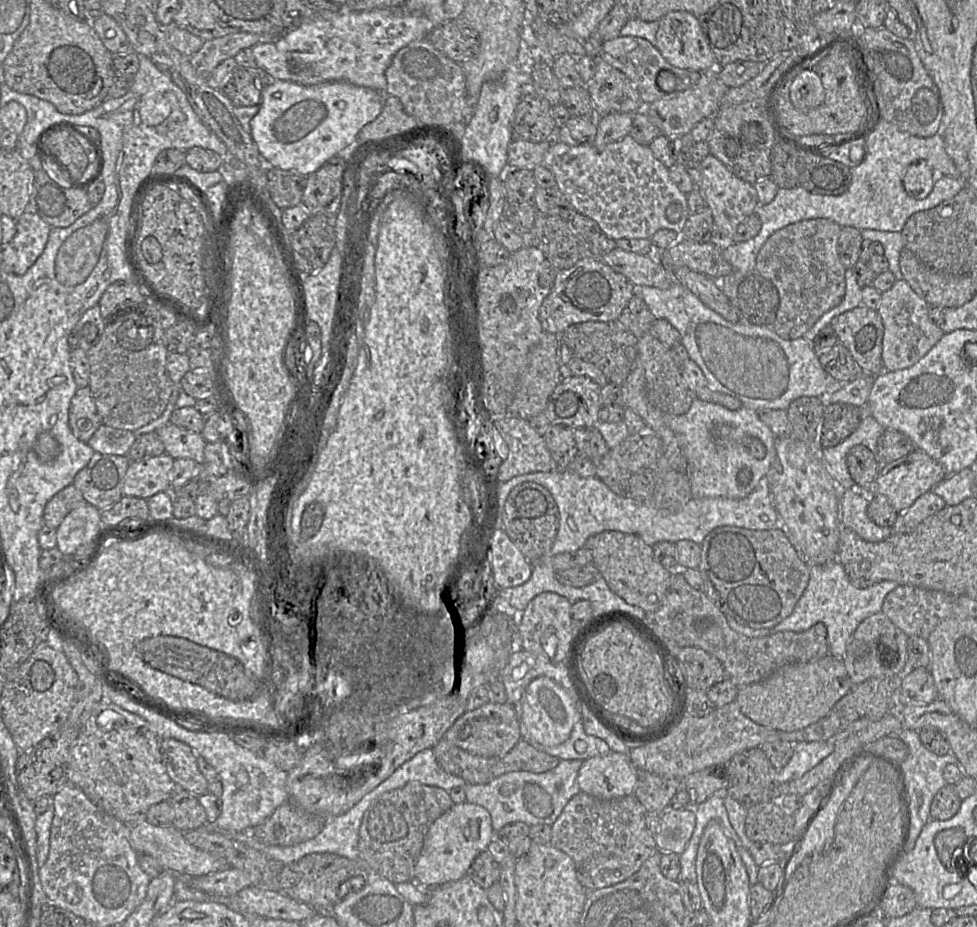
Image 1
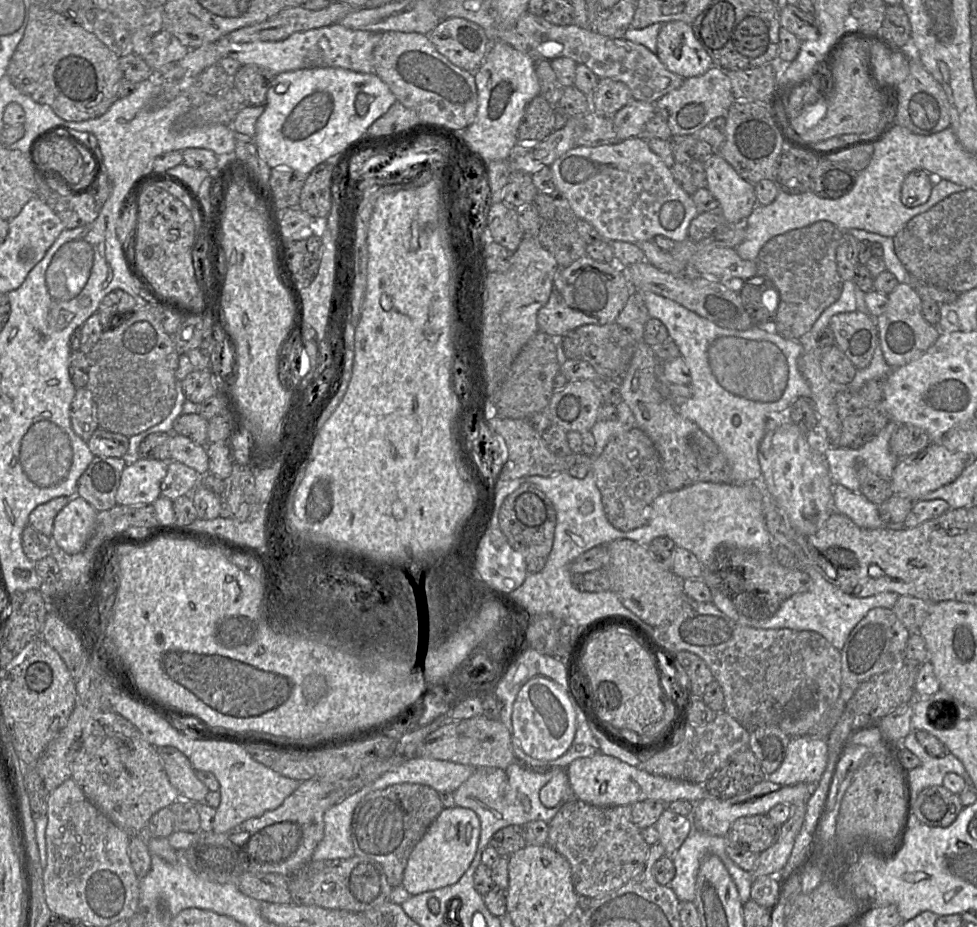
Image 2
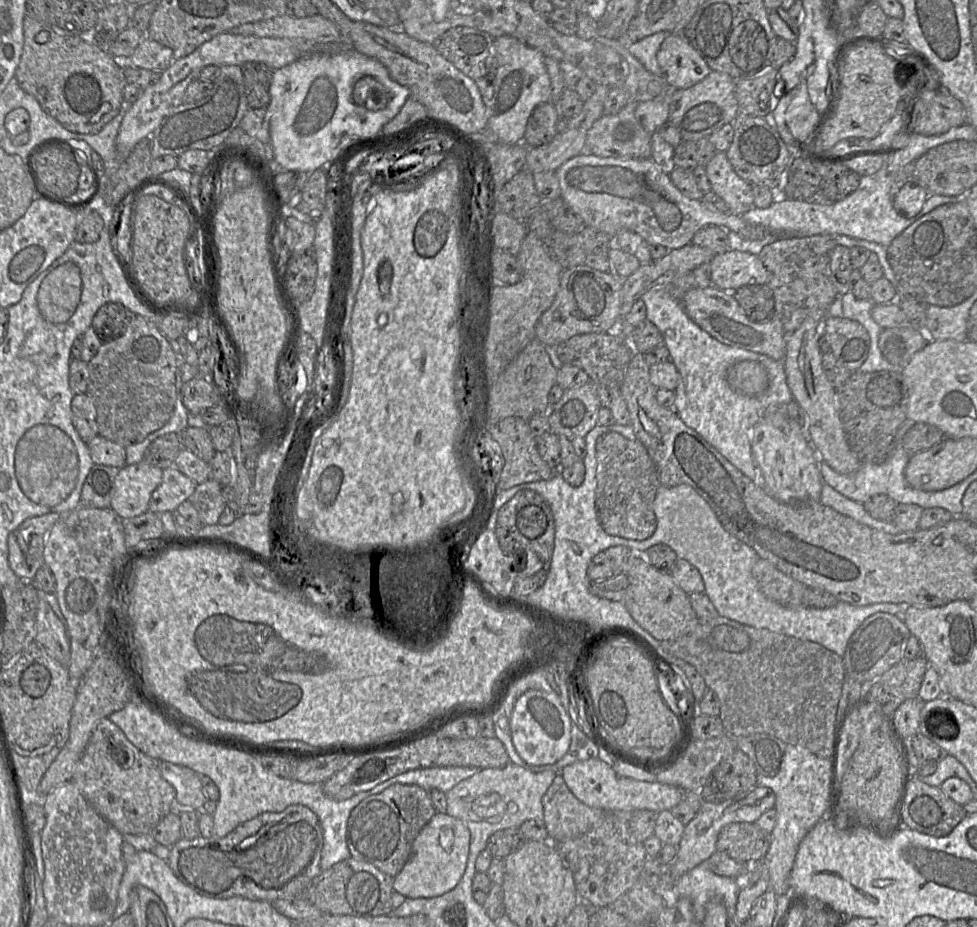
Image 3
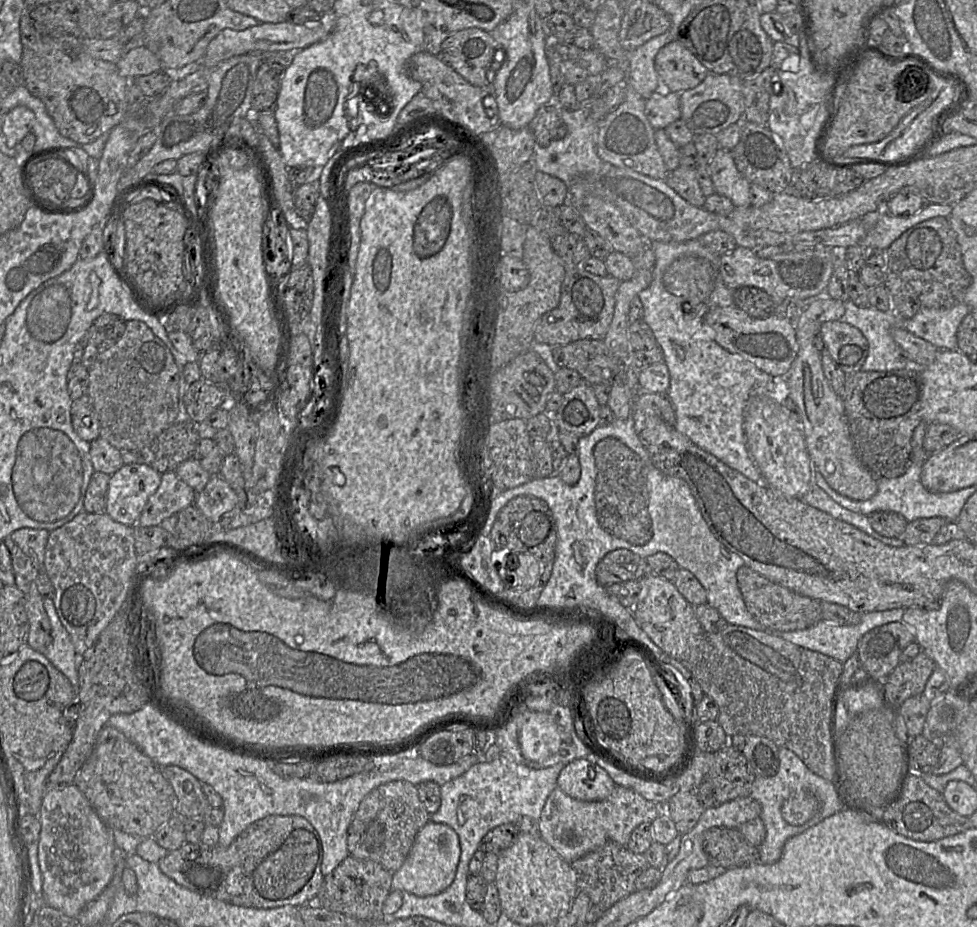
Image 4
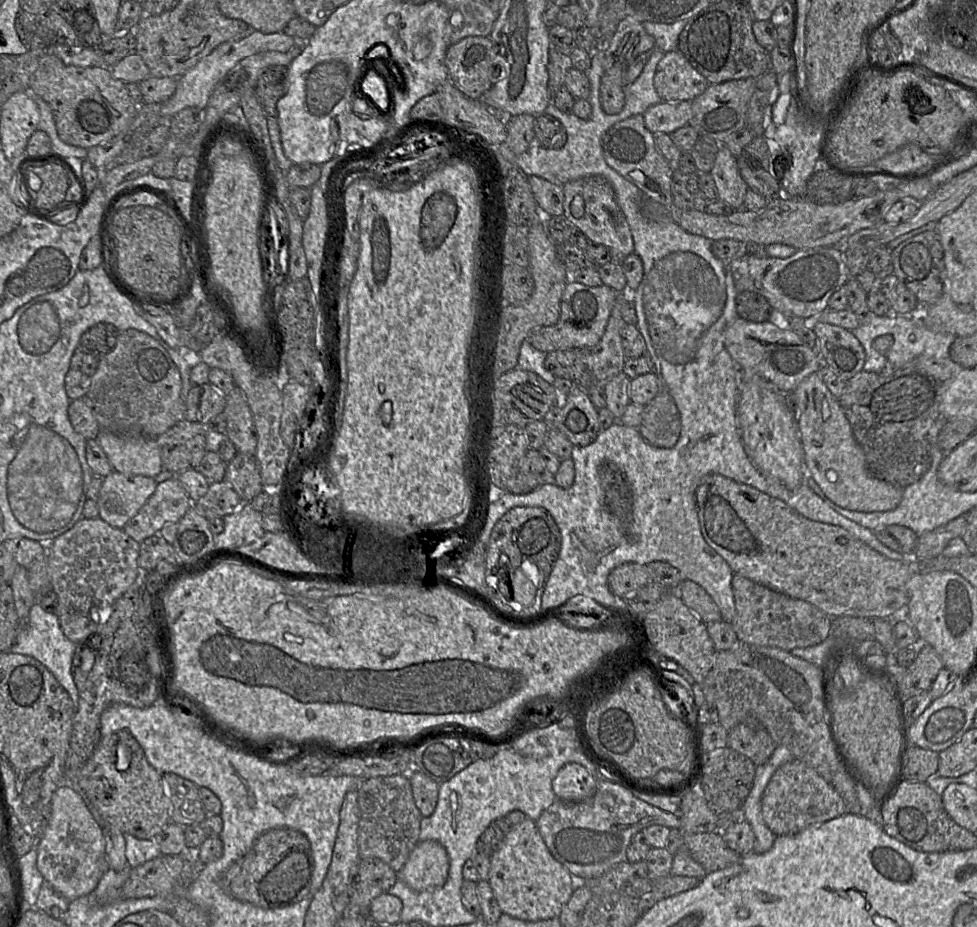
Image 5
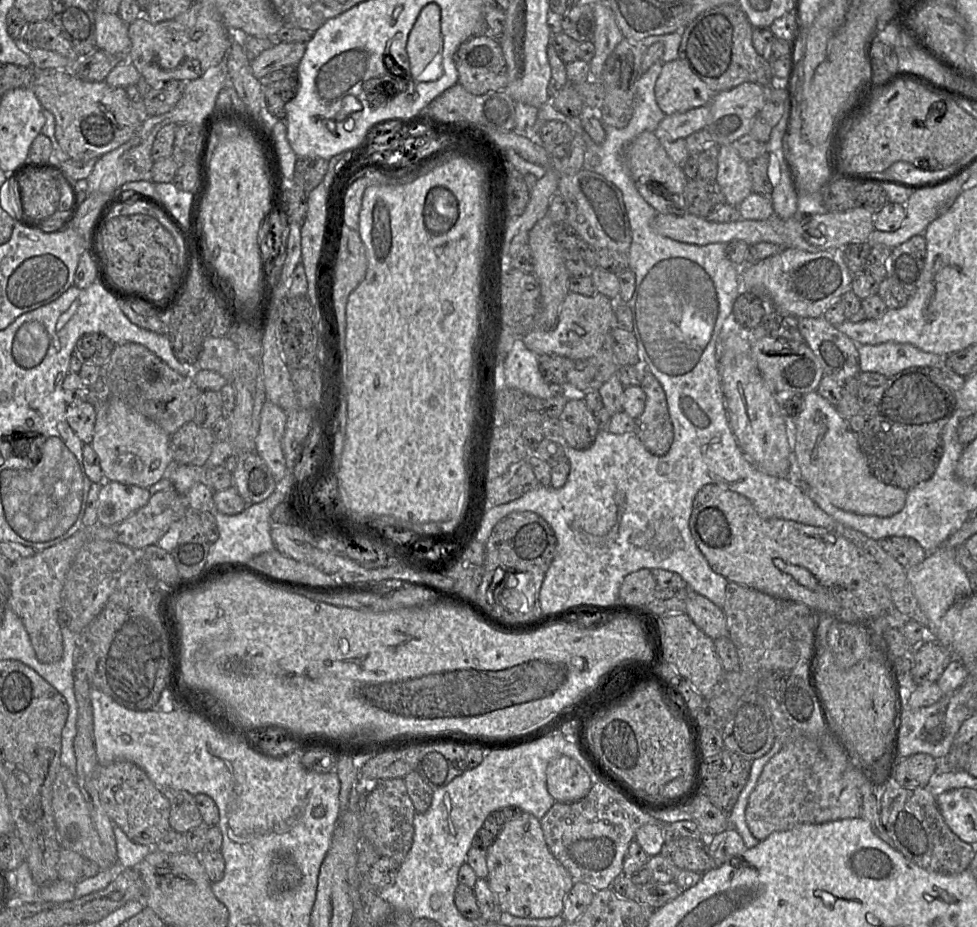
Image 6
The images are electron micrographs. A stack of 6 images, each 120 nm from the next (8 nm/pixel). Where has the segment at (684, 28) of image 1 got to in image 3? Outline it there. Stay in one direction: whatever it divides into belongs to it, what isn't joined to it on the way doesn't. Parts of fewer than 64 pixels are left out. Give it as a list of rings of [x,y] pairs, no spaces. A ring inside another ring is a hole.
[[[671,33],[660,45],[657,61],[672,89],[687,89],[706,78],[711,68],[682,35]]]

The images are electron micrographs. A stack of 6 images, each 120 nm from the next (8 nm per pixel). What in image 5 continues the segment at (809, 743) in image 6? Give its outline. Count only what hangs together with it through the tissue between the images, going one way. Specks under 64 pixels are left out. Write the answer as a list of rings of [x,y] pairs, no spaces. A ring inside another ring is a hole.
[[[795,758],[772,775],[761,799],[761,812],[767,827],[780,836],[796,834],[811,825],[834,819],[845,814],[846,809],[837,791],[814,769]]]

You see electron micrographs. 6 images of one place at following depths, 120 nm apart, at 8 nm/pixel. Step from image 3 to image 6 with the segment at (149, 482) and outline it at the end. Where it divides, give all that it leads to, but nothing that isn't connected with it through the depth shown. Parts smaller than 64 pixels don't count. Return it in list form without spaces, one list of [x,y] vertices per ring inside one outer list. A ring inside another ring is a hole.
[[[105,481],[98,495],[98,523],[102,525],[120,523],[145,506],[150,497],[147,488]]]

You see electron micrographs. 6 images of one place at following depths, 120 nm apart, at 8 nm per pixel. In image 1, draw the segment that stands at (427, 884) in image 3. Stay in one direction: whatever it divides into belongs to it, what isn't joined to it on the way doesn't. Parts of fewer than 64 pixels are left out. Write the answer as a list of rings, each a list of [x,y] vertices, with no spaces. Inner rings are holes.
[[[466,801],[454,804],[429,828],[414,867],[414,881],[395,884],[396,890],[410,904],[424,904],[428,889],[457,881],[467,875],[474,859],[487,850],[493,837],[491,816],[485,808]]]

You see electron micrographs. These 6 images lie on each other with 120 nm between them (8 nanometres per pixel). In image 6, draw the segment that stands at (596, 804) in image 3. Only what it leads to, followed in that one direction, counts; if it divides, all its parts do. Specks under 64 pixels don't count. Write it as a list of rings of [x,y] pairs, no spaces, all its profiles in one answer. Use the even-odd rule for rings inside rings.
[[[568,757],[552,759],[546,769],[547,790],[557,803],[573,803],[584,798],[592,781],[579,763]]]

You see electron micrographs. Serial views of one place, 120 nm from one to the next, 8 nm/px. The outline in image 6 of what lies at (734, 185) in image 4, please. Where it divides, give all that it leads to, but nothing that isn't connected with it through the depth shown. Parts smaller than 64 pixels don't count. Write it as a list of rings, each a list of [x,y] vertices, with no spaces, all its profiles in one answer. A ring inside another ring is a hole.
[[[733,144],[719,145],[716,182],[732,206],[738,207],[753,191],[748,166]]]

